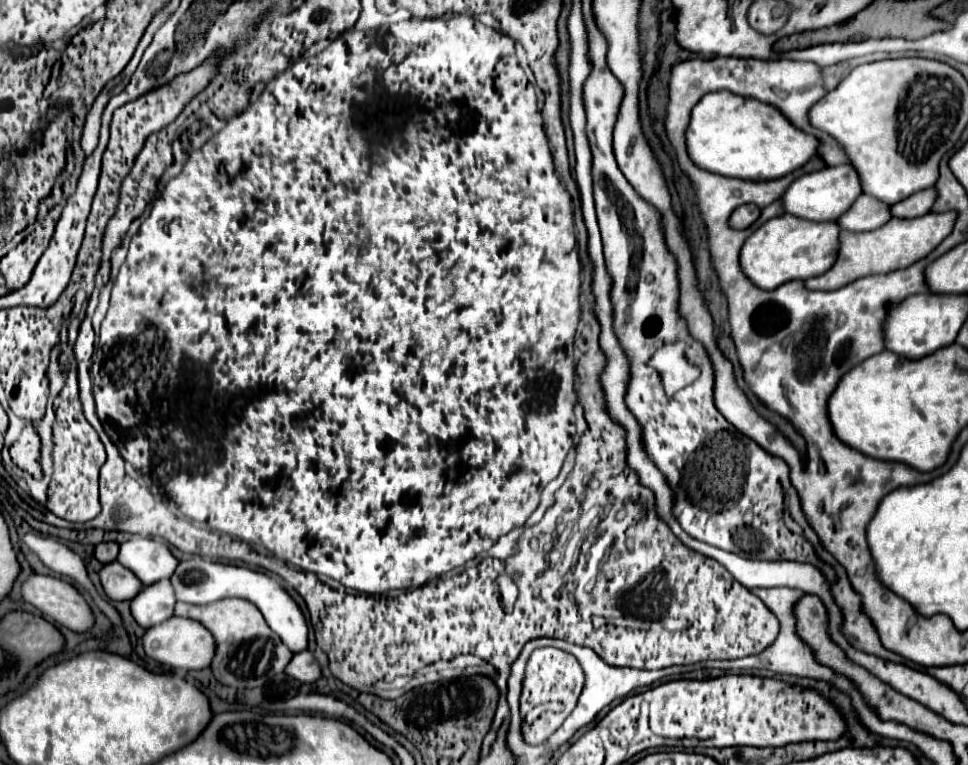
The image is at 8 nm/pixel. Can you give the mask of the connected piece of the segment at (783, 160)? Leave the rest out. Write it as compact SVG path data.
M721 90L721 92L709 92L709 94L705 94L705 96L699 100L699 104L693 108L691 124L689 124L685 136L687 136L687 150L689 150L689 156L691 156L691 160L693 160L699 168L709 170L709 172L715 172L715 174L721 174L721 176L743 178L743 180L775 180L775 178L781 178L781 176L785 176L785 174L789 174L789 172L793 172L793 170L805 166L805 164L817 154L817 146L819 146L819 140L817 140L815 136L811 136L811 134L807 134L807 132L795 128L787 118L783 118L783 112L775 110L775 106L767 106L765 102L759 102L759 100L755 100L755 98L743 98L743 96L731 94L731 92L727 92L727 90L725 90L725 92L723 92L723 90Z

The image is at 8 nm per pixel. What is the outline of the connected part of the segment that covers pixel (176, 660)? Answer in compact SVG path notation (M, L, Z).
M173 616L163 624L157 624L147 630L147 634L143 636L143 648L147 656L165 666L183 670L203 670L211 666L211 658L215 656L215 638L201 622Z

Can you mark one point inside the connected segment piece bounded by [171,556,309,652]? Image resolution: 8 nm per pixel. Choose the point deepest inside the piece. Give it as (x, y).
(198, 581)

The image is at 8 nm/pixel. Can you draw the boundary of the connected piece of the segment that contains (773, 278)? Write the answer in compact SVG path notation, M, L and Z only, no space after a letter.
M781 214L767 220L741 248L741 268L763 290L775 290L789 280L807 280L827 272L839 254L839 228L835 222L803 222Z

